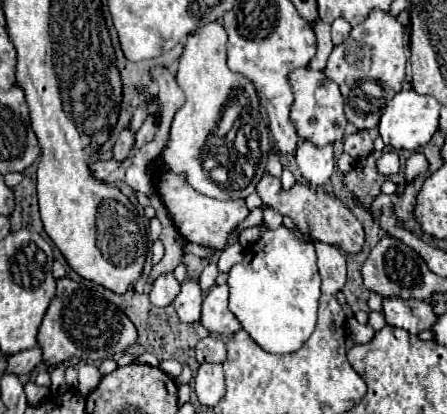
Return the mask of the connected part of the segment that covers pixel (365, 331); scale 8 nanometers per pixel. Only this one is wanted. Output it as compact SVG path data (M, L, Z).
M350 317L346 322L346 335L354 343L370 343L374 337L374 329L370 325L360 325L355 317Z

